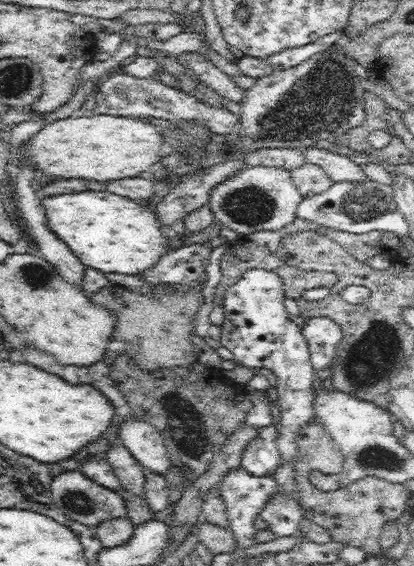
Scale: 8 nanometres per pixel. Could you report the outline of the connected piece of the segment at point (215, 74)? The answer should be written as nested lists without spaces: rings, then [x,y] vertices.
[[[183,52],[178,60],[186,60],[188,66],[194,70],[194,74],[200,78],[204,85],[213,89],[219,96],[240,105],[246,99],[247,90],[242,90],[232,76],[222,72],[212,62],[198,54]]]

